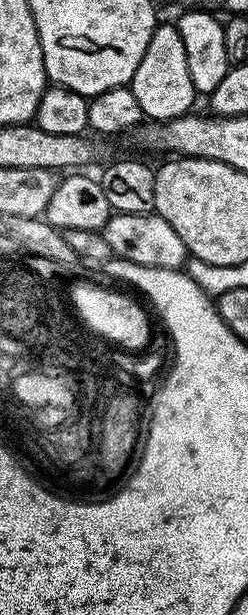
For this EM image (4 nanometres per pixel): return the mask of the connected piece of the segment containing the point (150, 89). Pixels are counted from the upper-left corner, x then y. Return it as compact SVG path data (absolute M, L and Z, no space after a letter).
M157 24L154 35L150 35L150 43L146 43L146 55L142 55L138 71L134 71L130 88L147 120L178 119L191 110L188 108L198 100L198 94L190 79L190 67L186 67L186 47L182 44L182 35L175 24Z

